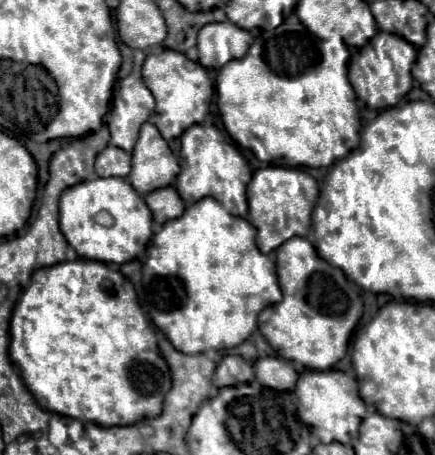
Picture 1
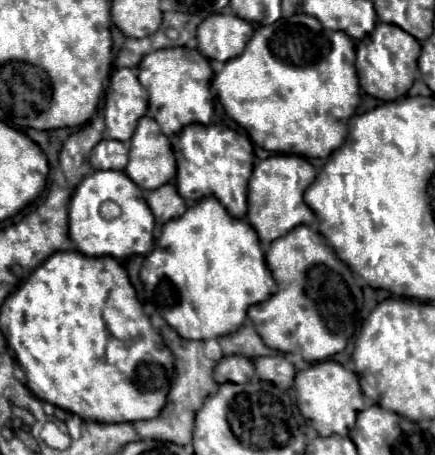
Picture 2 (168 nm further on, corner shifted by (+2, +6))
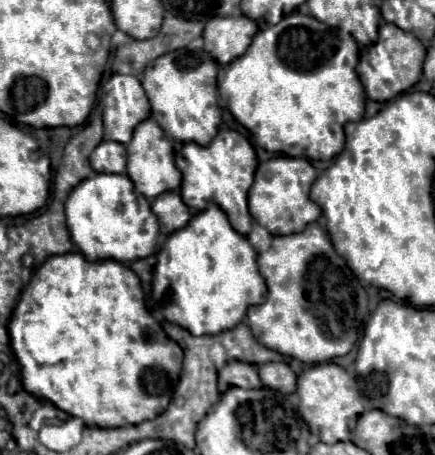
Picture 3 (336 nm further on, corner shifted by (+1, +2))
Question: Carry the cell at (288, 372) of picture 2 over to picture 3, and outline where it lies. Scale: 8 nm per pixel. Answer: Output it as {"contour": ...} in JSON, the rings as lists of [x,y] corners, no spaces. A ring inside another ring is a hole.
{"contour":[[[284,362],[262,364],[262,366],[258,366],[258,374],[260,374],[262,384],[276,392],[292,394],[296,390],[296,374]]]}

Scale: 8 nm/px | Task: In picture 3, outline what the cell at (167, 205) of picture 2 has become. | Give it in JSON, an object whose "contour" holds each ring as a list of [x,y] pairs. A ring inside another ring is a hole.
{"contour":[[[164,192],[162,196],[156,196],[152,200],[152,212],[158,216],[162,234],[172,234],[174,230],[186,226],[192,218],[190,208],[182,202],[178,192]]]}

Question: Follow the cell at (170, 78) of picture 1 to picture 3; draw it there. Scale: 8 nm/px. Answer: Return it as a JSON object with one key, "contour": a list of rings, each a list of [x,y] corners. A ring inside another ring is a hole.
{"contour":[[[174,50],[146,66],[142,86],[152,106],[152,118],[178,142],[210,144],[218,132],[222,112],[218,106],[218,62],[204,50]]]}

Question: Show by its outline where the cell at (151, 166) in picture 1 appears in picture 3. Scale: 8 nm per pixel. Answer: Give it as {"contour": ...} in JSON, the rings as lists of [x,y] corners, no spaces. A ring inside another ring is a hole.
{"contour":[[[144,120],[142,124],[138,124],[138,128],[134,130],[134,138],[132,142],[126,146],[128,150],[128,166],[126,166],[126,174],[132,178],[134,188],[138,194],[146,196],[146,198],[156,198],[162,192],[168,190],[178,190],[180,182],[182,182],[182,174],[178,172],[176,164],[174,164],[174,148],[172,148],[172,140],[168,140],[162,132],[162,128],[152,120]]]}

